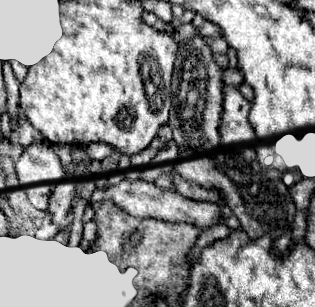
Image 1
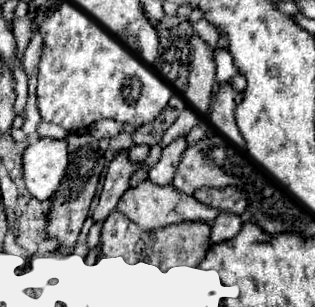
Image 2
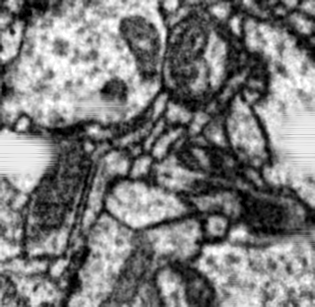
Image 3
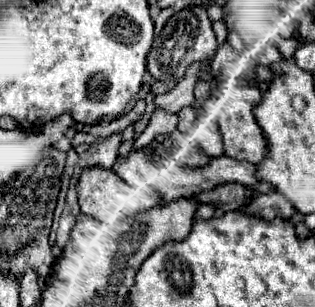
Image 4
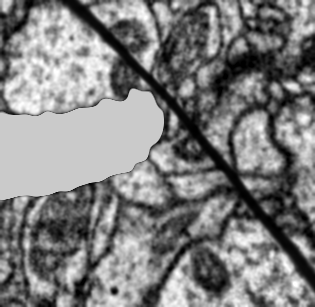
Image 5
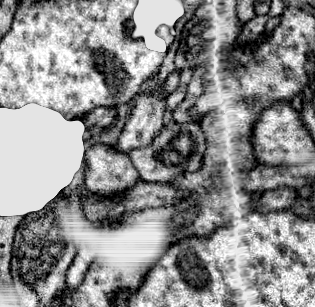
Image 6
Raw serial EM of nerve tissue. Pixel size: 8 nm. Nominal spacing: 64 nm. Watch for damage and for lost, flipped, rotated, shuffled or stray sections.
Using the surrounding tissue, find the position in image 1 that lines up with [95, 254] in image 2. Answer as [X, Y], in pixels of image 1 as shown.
[84, 242]

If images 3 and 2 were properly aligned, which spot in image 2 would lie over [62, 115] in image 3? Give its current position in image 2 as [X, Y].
[75, 112]

